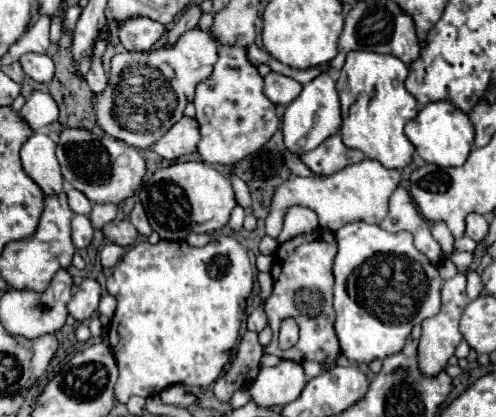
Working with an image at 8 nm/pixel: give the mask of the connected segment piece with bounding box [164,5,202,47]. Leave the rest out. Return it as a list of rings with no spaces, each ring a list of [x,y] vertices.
[[[192,5],[190,9],[186,9],[186,11],[184,11],[184,15],[176,21],[176,25],[168,31],[168,37],[166,37],[164,47],[172,47],[172,45],[178,41],[178,37],[180,37],[182,33],[186,33],[186,31],[194,29],[194,27],[198,25],[200,15],[202,15],[202,13],[200,13],[200,7],[198,7],[198,5]]]

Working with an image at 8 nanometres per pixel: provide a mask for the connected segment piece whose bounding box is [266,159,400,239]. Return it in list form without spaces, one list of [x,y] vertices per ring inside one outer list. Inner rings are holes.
[[[364,159],[362,163],[348,165],[342,171],[324,177],[292,177],[284,181],[272,195],[270,211],[266,215],[266,235],[274,239],[280,235],[284,215],[294,205],[312,209],[320,219],[320,227],[330,231],[336,231],[350,221],[380,223],[388,213],[388,199],[398,187],[398,181],[400,173],[396,169],[386,169],[374,159]]]

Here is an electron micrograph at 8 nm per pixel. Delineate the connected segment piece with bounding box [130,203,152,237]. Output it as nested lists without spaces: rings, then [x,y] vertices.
[[[136,203],[136,205],[134,205],[134,209],[130,211],[130,221],[132,221],[132,225],[136,227],[136,231],[138,231],[140,235],[148,237],[148,235],[152,233],[152,227],[150,227],[148,217],[146,217],[146,213],[144,213],[144,209],[142,209],[142,205],[140,205],[140,203]]]

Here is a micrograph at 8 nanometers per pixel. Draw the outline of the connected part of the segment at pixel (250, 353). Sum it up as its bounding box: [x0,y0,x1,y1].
[214,331,262,401]

